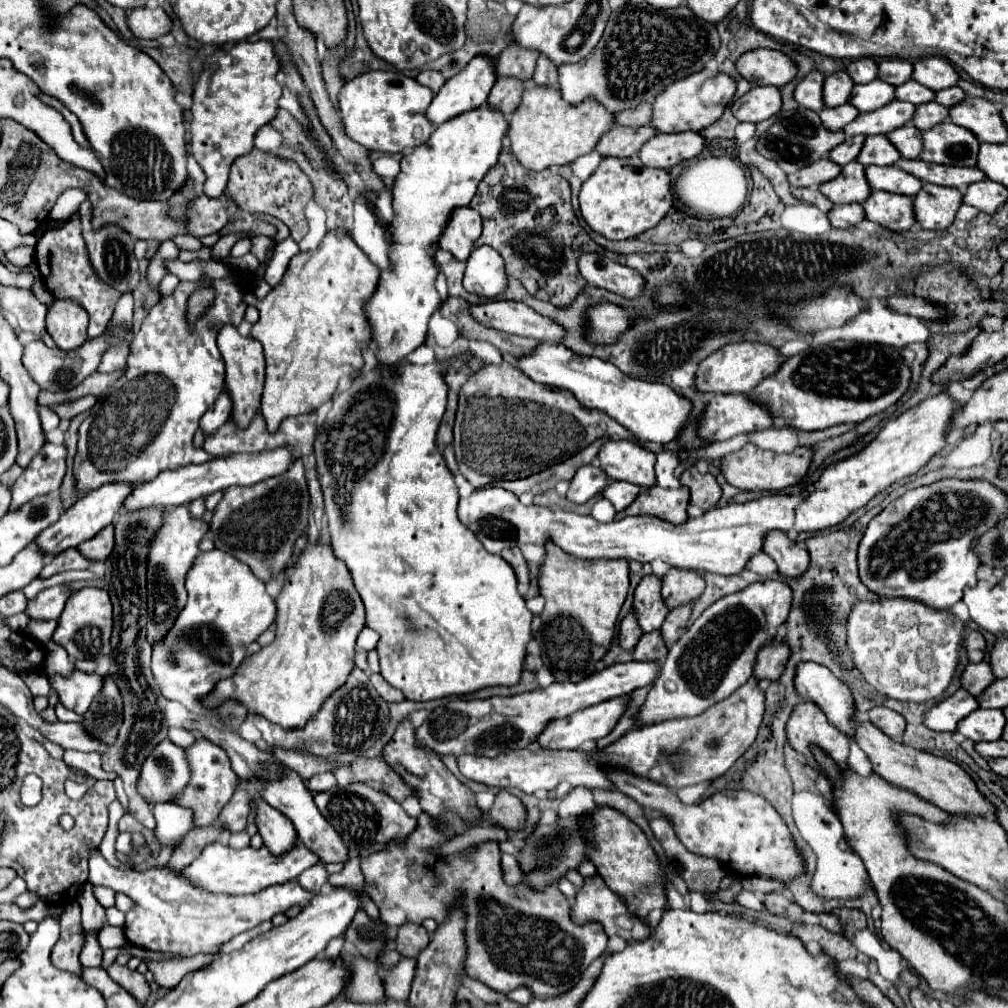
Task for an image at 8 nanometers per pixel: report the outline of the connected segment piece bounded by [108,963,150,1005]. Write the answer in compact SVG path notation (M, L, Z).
M114 963L114 965L108 969L108 975L110 975L118 985L122 985L128 993L132 993L142 1005L146 1003L146 999L148 999L148 995L150 995L150 987L148 987L148 983L146 983L146 979L144 979L142 973L130 971L128 967Z

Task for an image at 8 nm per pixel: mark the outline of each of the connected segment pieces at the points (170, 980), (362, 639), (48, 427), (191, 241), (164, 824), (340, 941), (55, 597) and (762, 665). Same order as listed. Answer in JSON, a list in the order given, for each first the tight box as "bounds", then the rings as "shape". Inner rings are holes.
[{"bounds":[142,955,214,989],"shape":[[[194,955],[190,959],[160,959],[160,961],[150,961],[150,959],[142,959],[148,965],[148,971],[154,973],[154,979],[160,987],[164,989],[174,989],[184,975],[202,969],[204,965],[208,965],[214,957],[210,955]]]},{"bounds":[358,627,378,651],"shape":[[[364,627],[362,633],[358,635],[358,647],[370,651],[370,649],[376,649],[376,643],[378,643],[378,635],[372,629]]]},{"bounds":[39,407,60,435],"shape":[[[39,407],[39,416],[44,426],[42,429],[45,435],[50,433],[54,427],[58,427],[58,423],[60,423],[60,419],[56,417],[56,413],[54,413],[50,407]]]},{"bounds":[172,235,202,251],"shape":[[[178,235],[178,237],[174,237],[172,241],[174,241],[180,249],[192,249],[192,251],[196,251],[196,249],[202,247],[202,243],[200,243],[196,237],[192,237],[192,235]]]},{"bounds":[154,803,194,845],"shape":[[[158,803],[154,805],[154,811],[158,811],[156,821],[158,827],[154,831],[154,837],[158,839],[158,843],[164,845],[180,845],[184,835],[194,829],[192,823],[192,811],[178,807],[178,805],[170,805],[170,803]]]},{"bounds":[324,937,344,959],"shape":[[[344,937],[332,939],[332,941],[328,943],[324,955],[326,955],[328,959],[338,959],[338,955],[340,955],[340,951],[342,951],[342,945],[344,945]]]},{"bounds":[26,583,70,619],"shape":[[[62,583],[62,585],[56,585],[56,587],[48,587],[48,589],[42,589],[36,599],[28,601],[28,607],[26,607],[26,615],[30,619],[58,619],[68,597],[70,597],[70,587],[68,583]]]},{"bounds":[754,641,790,681],"shape":[[[770,641],[768,645],[764,645],[756,657],[756,667],[754,673],[760,679],[768,679],[768,681],[776,681],[776,677],[782,675],[786,661],[790,657],[790,649],[786,641],[774,643]]]}]

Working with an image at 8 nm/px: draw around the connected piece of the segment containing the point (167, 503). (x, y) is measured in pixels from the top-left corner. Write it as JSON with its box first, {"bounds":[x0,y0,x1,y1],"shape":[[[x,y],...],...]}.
{"bounds":[124,445,294,509],"shape":[[[290,445],[272,449],[272,451],[262,451],[262,453],[240,453],[240,455],[230,455],[230,457],[220,457],[212,459],[208,463],[200,465],[188,465],[184,469],[176,471],[164,471],[152,481],[146,481],[138,485],[132,495],[124,501],[126,509],[144,509],[144,507],[172,507],[172,505],[190,505],[196,499],[208,497],[214,491],[228,489],[232,485],[254,485],[260,481],[266,481],[270,477],[278,477],[288,471],[288,467],[294,463],[292,449]]]}

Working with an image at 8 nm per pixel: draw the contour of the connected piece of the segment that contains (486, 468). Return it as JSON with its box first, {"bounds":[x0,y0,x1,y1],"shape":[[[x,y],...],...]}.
{"bounds":[454,361,636,487],"shape":[[[502,361],[502,365],[484,365],[460,391],[456,423],[454,423],[454,455],[458,459],[460,473],[476,487],[484,487],[490,483],[498,483],[504,479],[524,479],[534,473],[540,473],[556,463],[562,463],[566,457],[576,453],[576,425],[580,425],[580,449],[588,447],[596,439],[630,439],[636,437],[626,431],[618,421],[608,417],[602,411],[582,407],[572,393],[566,389],[552,389],[548,385],[540,385],[516,369],[510,361]]]}

